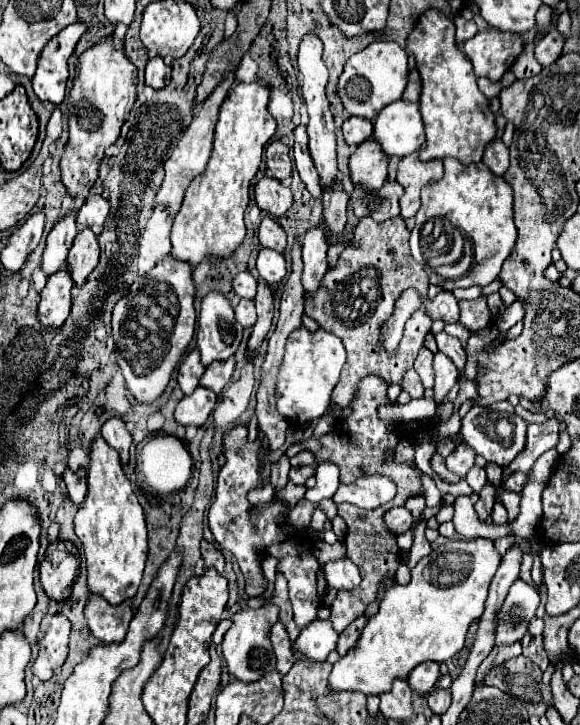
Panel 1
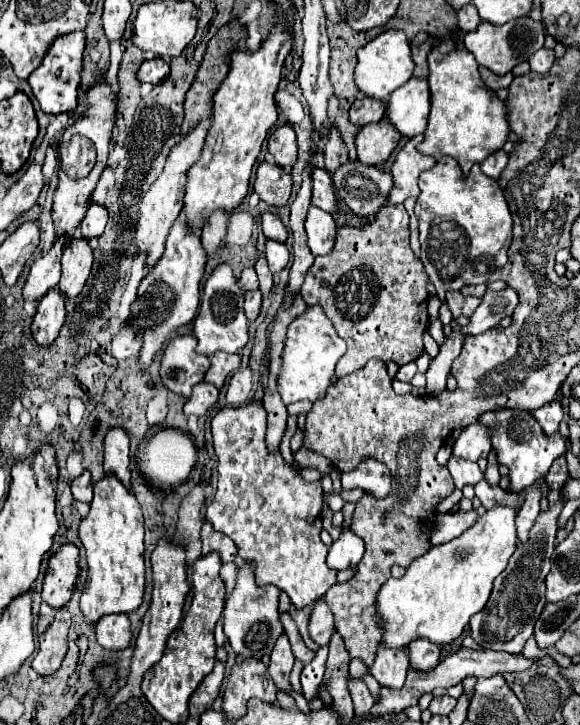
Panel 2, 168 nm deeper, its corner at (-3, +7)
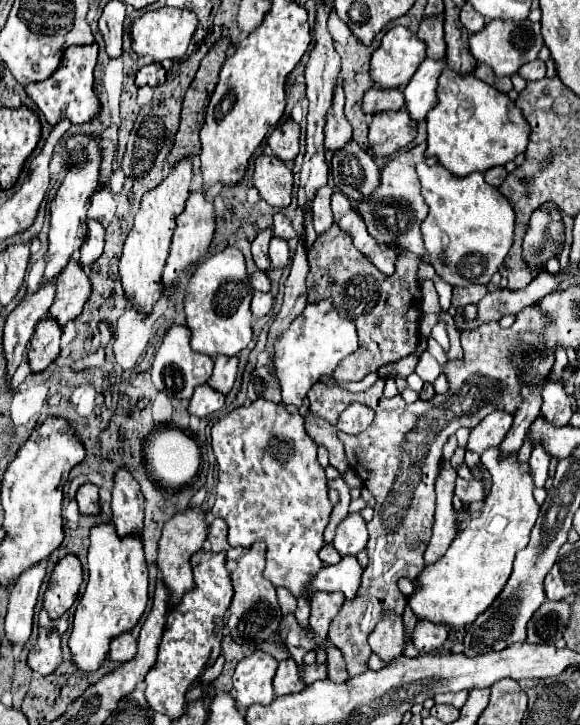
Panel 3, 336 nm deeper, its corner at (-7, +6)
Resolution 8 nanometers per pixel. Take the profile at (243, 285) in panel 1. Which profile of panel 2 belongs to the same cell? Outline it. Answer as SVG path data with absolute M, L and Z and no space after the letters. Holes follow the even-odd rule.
M246 268L246 270L242 270L240 284L244 286L244 290L258 290L258 278L256 278L254 268Z

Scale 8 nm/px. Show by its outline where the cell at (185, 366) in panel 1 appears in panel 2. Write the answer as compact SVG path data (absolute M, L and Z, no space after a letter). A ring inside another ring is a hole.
M180 336L170 340L162 356L160 376L168 390L190 396L194 384L204 380L206 370L210 368L210 360L206 356L196 354L196 338Z

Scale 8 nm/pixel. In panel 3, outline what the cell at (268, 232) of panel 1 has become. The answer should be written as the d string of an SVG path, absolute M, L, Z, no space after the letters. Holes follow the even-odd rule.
M276 213L276 215L274 215L272 231L274 231L276 237L282 237L282 239L286 239L286 241L290 241L290 239L294 239L294 237L298 235L298 233L294 231L294 227L292 227L292 221L290 221L286 215L282 215L282 213Z

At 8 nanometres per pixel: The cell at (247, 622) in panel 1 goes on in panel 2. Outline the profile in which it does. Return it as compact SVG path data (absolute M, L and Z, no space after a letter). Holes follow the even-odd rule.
M242 564L238 572L238 580L232 596L226 600L224 608L224 634L232 646L232 650L240 658L256 658L270 654L278 636L282 634L282 624L278 620L278 596L280 590L276 586L256 586L252 566Z

